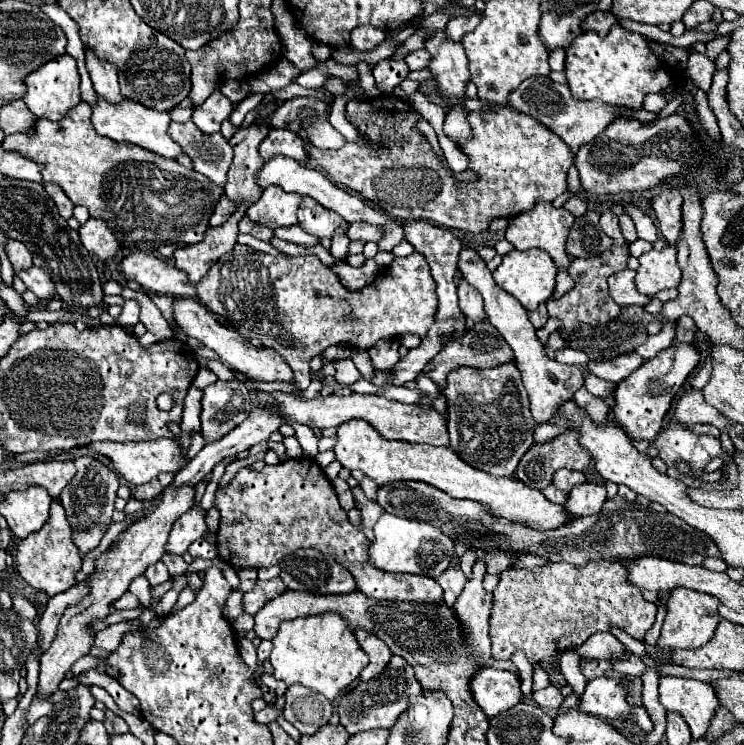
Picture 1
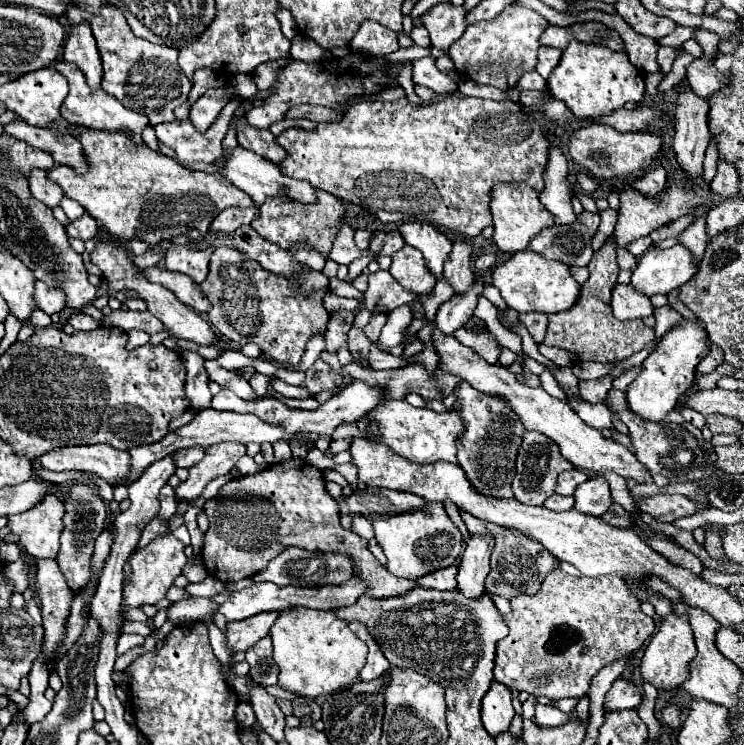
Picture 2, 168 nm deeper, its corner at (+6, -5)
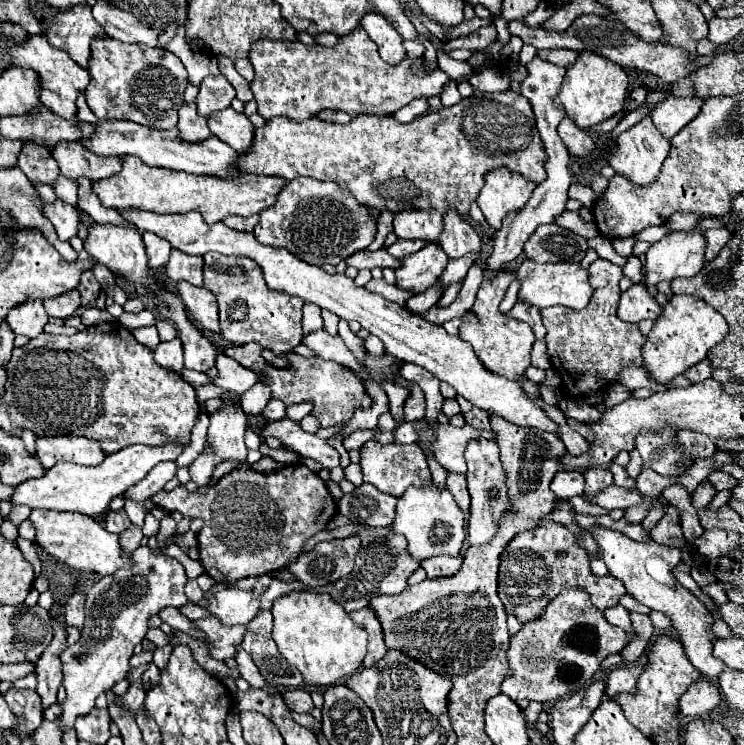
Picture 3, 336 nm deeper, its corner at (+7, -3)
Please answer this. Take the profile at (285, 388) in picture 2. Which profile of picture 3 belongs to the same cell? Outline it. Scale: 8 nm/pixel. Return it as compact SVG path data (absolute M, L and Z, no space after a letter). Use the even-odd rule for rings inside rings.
M224 354L218 356L216 368L218 368L218 376L216 376L216 380L212 384L220 386L224 390L232 390L236 394L244 394L258 380L256 372L252 372L248 368L242 368L236 360L226 358Z

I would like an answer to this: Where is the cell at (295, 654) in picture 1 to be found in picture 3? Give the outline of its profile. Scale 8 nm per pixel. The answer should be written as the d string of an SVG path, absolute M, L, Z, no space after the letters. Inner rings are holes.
M294 590L274 600L272 638L288 664L296 666L304 682L332 686L360 670L366 656L366 632L352 622L348 612L328 594L312 590Z

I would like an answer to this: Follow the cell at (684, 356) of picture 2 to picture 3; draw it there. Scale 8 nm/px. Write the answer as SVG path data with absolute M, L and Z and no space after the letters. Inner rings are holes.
M686 294L672 296L664 306L662 314L658 316L658 320L654 322L654 328L646 336L646 344L642 348L646 370L656 382L666 384L674 376L684 374L686 368L704 360L706 352L712 346L720 344L726 338L726 334L728 334L726 320L710 304L700 300L698 296Z

